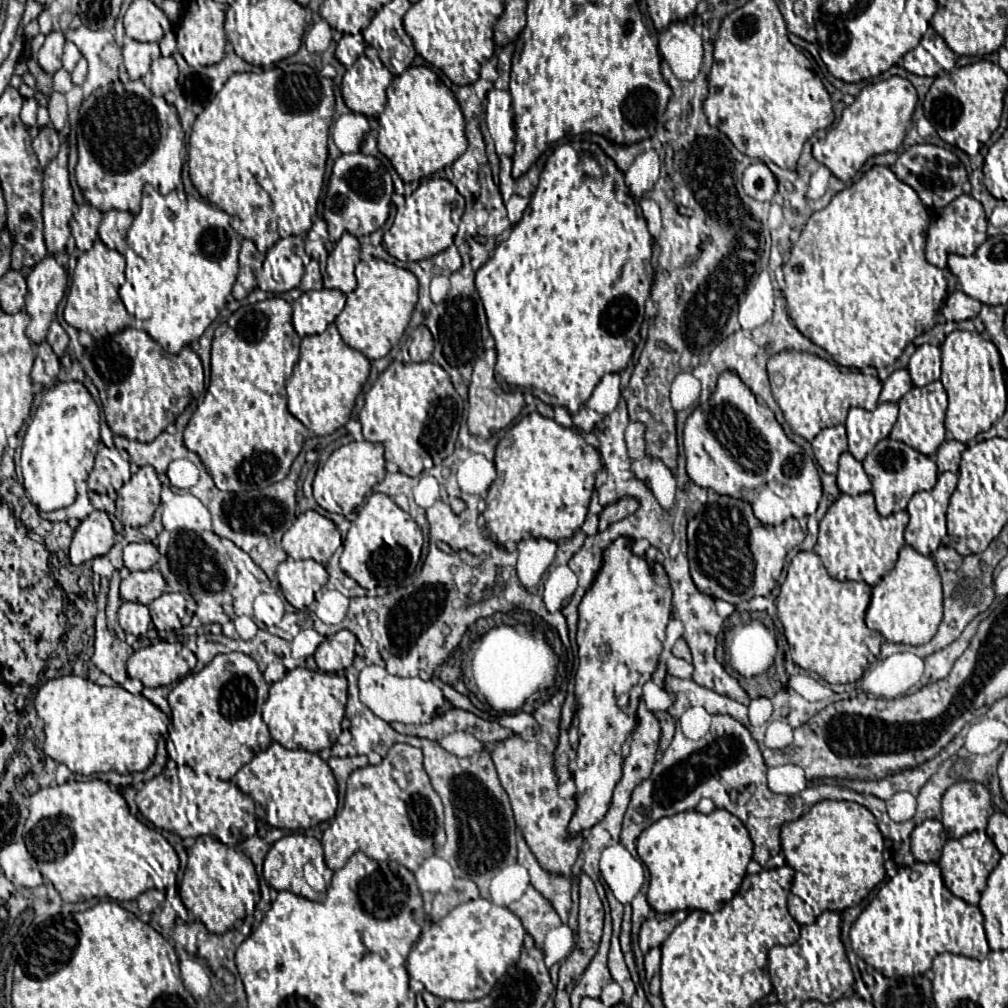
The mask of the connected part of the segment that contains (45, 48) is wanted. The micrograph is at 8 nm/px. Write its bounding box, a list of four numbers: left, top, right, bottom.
[38,31,64,73]

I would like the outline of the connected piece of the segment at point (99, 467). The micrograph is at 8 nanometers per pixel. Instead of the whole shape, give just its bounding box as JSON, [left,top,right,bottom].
[87,443,131,493]

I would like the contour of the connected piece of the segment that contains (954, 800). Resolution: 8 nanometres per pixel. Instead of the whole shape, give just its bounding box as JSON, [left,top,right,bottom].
[942,781,992,839]

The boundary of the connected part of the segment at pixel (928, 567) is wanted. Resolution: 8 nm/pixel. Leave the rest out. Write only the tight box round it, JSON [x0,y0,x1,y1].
[866,545,942,643]

